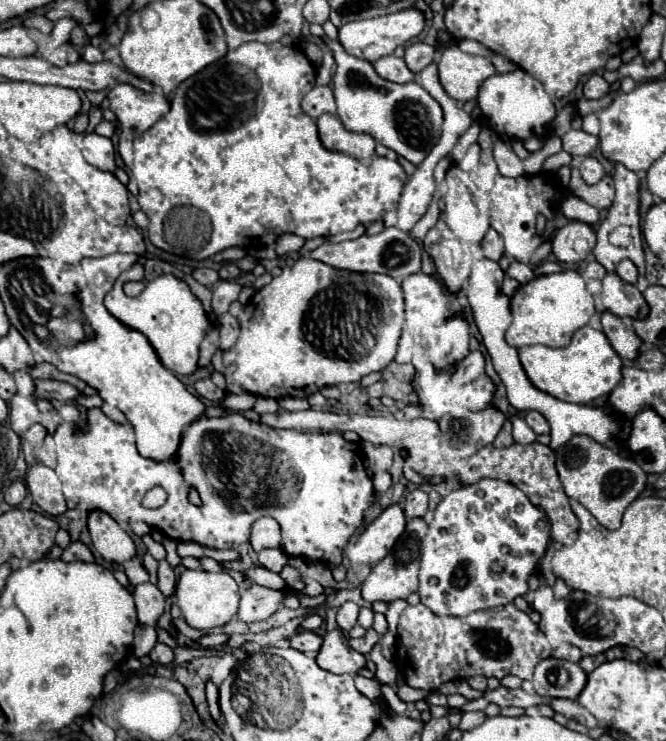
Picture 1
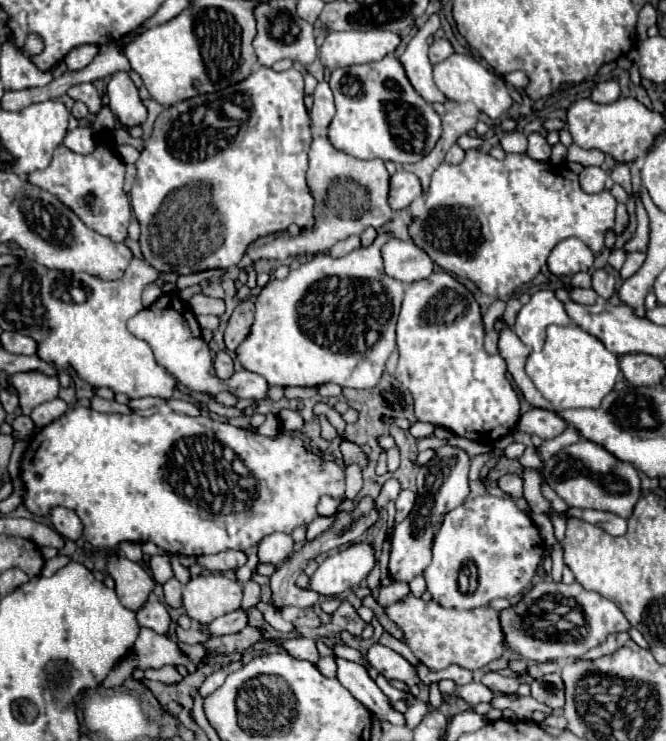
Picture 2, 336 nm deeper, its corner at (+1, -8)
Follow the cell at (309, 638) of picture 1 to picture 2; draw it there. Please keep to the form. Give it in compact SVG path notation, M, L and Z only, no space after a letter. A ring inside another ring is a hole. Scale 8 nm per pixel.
M336 656L338 664L338 680L340 684L350 690L350 694L360 700L372 714L376 714L380 720L390 720L392 724L406 724L404 716L396 712L390 706L390 700L380 692L376 682L368 676L366 668L358 662L350 662L346 658Z

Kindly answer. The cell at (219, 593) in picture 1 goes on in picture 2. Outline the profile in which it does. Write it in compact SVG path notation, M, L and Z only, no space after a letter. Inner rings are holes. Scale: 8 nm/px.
M200 574L182 588L186 614L200 624L210 624L218 616L234 612L242 602L242 586L222 574Z

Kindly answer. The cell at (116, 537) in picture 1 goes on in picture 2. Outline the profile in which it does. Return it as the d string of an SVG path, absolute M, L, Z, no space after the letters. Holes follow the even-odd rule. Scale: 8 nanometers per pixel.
M122 554L108 558L108 574L116 582L116 594L120 602L134 612L146 602L154 588L154 580L148 576L146 569Z

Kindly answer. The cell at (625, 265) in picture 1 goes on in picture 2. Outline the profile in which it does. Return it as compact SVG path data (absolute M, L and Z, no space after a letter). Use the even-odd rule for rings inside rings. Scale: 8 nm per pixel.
M632 252L632 254L628 254L628 258L626 258L626 262L624 262L622 270L620 270L620 276L624 280L630 278L644 264L644 260L646 260L646 254L644 252Z

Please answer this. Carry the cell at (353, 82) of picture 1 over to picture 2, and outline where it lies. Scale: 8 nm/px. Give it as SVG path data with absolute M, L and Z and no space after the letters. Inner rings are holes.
M394 56L378 62L336 68L330 76L336 100L336 116L328 128L328 138L336 150L356 158L382 158L396 164L418 162L426 156L442 134L440 116L408 82L402 64Z

